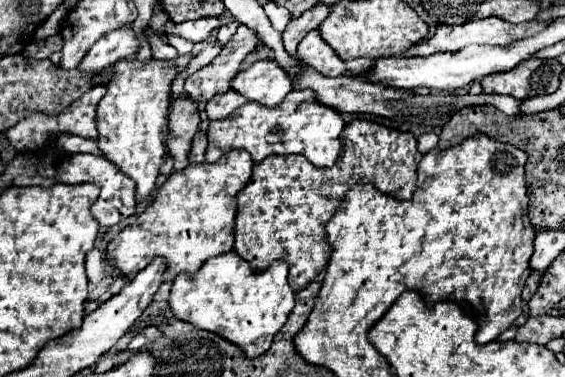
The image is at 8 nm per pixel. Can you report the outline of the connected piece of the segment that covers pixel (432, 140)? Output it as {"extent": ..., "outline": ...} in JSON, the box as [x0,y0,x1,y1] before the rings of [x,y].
{"extent":[417,132,437,156],"outline":[[[429,132],[429,134],[421,134],[417,142],[419,142],[419,154],[423,156],[423,154],[427,154],[429,150],[437,148],[437,134],[435,134],[435,132]]]}

